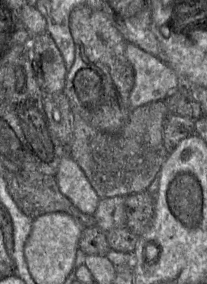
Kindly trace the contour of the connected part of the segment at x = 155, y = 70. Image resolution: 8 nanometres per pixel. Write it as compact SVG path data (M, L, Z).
M127 43L126 56L134 70L134 85L130 93L131 108L166 97L183 84L179 75L160 57L156 57L138 46Z

